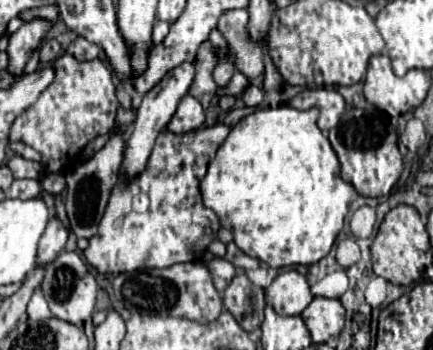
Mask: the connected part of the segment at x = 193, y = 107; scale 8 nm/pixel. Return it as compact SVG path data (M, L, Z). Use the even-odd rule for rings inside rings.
M186 95L176 109L176 113L168 125L168 131L180 135L180 133L198 129L202 123L204 123L204 109L202 109L200 101L194 99L192 95Z

